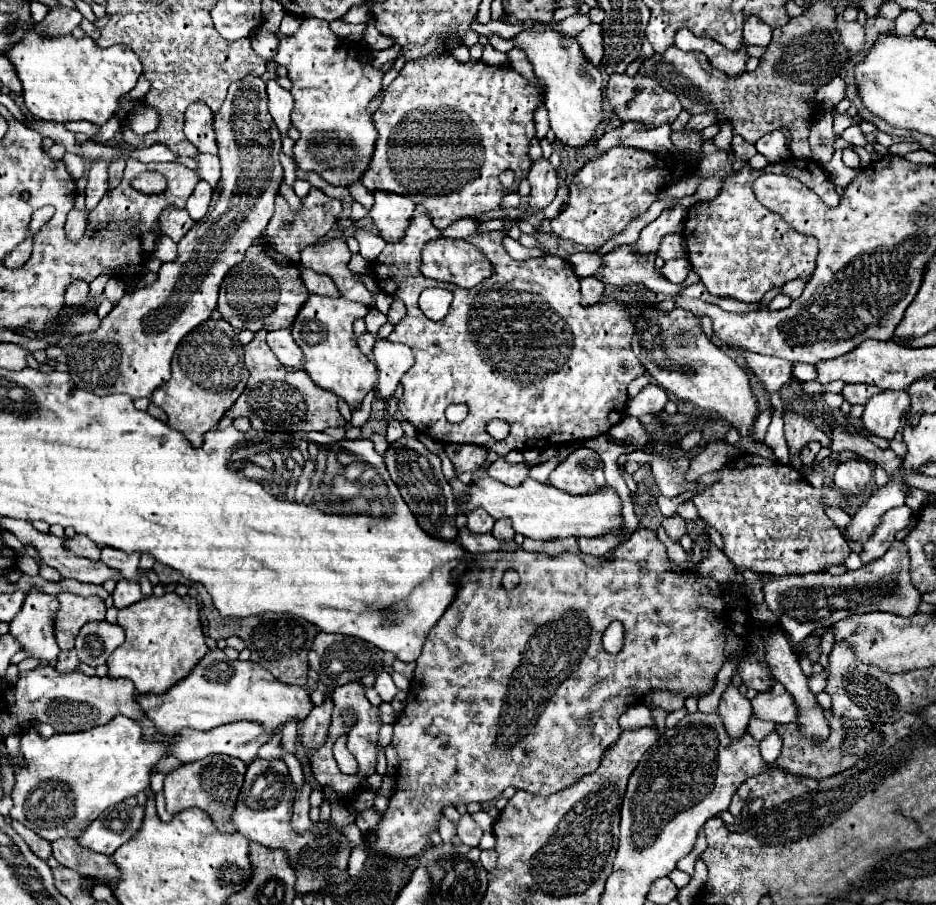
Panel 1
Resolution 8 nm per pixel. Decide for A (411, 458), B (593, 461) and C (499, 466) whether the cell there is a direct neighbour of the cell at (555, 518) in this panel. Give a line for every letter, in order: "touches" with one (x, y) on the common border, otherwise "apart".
A: touches (455, 503)
B: touches (572, 493)
C: touches (504, 482)

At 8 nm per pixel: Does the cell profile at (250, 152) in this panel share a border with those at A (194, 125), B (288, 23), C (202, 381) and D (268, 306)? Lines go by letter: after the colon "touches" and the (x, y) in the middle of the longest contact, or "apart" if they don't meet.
A: touches (214, 134)
B: apart
C: touches (171, 359)
D: touches (222, 281)

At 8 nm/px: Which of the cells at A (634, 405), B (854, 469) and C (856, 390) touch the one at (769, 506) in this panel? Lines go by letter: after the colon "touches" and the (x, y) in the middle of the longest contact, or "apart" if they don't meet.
A: apart
B: touches (840, 491)
C: apart

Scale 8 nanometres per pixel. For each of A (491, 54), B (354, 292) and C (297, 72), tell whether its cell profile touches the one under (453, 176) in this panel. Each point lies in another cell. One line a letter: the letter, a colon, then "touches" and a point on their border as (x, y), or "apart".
A: touches (491, 64)
B: apart
C: touches (374, 146)

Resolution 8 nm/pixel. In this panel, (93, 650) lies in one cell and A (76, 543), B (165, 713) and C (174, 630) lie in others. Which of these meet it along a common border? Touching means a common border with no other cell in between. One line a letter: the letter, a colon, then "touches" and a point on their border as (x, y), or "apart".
A: apart
B: apart
C: touches (121, 644)

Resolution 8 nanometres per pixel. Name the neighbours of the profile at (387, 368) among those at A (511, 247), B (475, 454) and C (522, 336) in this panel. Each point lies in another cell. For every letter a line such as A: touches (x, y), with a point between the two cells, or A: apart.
A: apart
B: apart
C: touches (412, 352)

